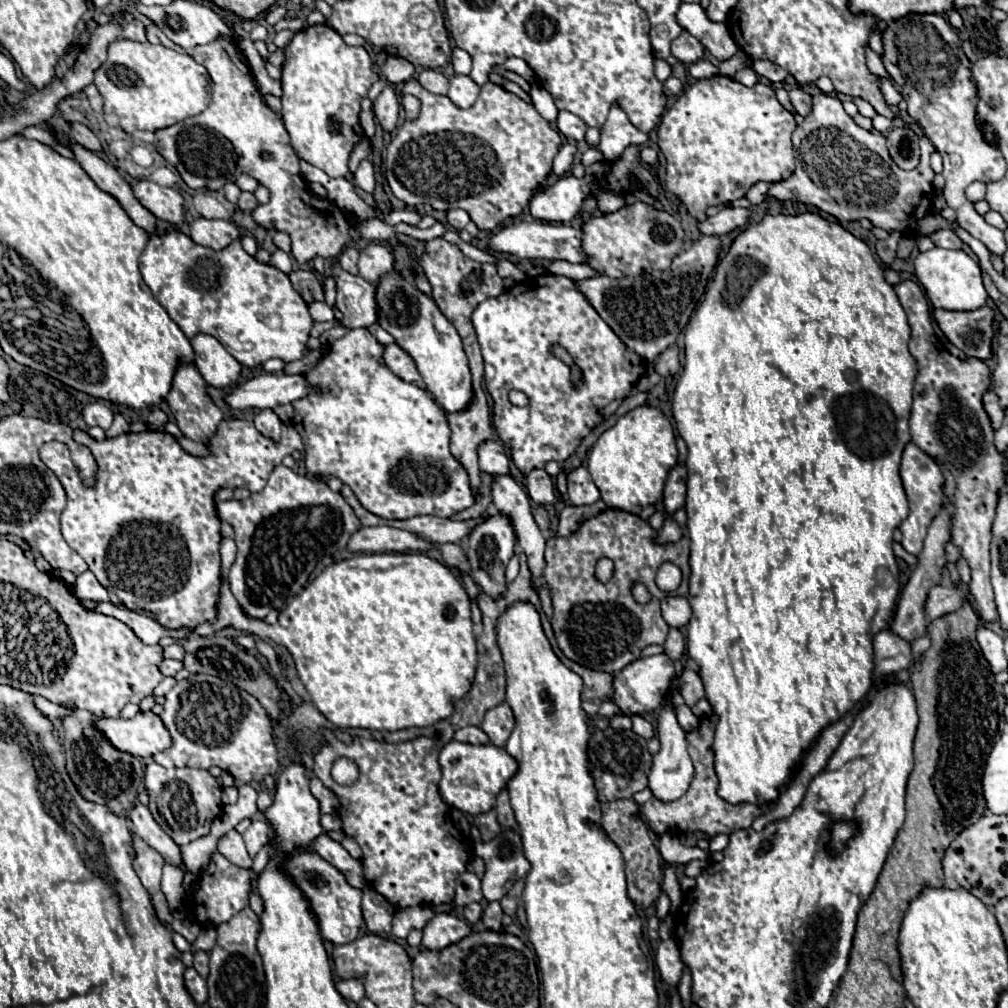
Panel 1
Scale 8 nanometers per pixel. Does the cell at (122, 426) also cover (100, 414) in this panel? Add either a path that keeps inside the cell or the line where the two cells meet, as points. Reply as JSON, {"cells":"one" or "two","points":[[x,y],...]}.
{"cells":"two","points":[[106,431],[111,427],[111,424],[113,423],[114,413]]}

